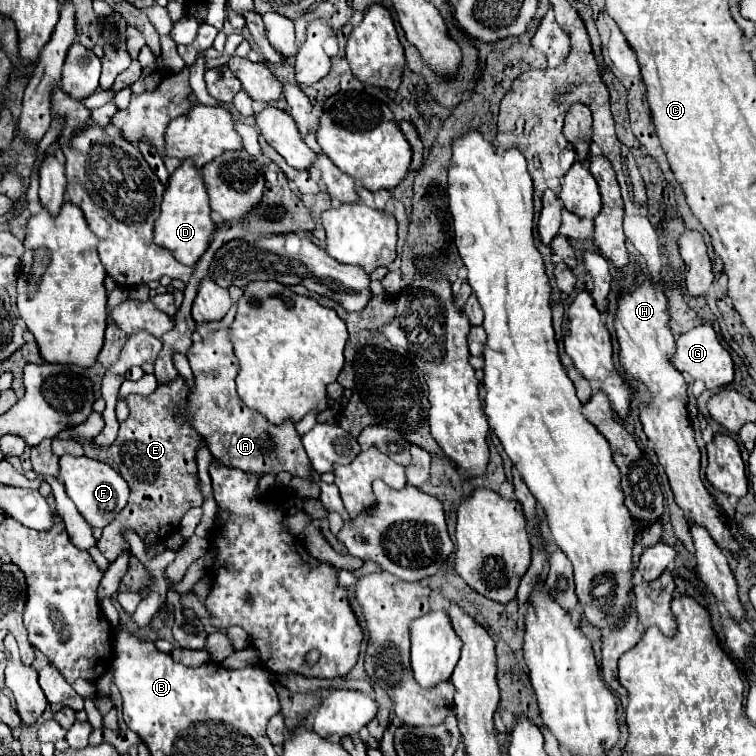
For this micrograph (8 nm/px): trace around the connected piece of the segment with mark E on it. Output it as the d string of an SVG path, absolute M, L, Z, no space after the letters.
M182 378L158 386L150 396L130 394L126 398L130 416L120 424L118 438L112 442L112 446L90 450L90 440L78 438L86 450L86 456L110 464L130 486L130 500L126 508L104 528L104 534L98 540L98 548L108 562L114 562L118 554L128 548L128 542L122 538L124 528L136 530L146 544L154 544L178 528L186 510L202 506L204 502L196 474L196 446L200 442L200 434L186 422L176 422L176 414L180 414L186 406L186 398L188 388Z

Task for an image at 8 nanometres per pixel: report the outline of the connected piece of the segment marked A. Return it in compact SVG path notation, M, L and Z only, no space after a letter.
M220 330L214 332L210 336L206 336L202 342L192 344L190 352L188 352L188 362L190 368L194 372L196 378L196 386L192 396L188 398L188 408L184 412L184 420L192 422L192 426L206 438L208 448L212 452L212 456L222 462L228 468L240 468L244 472L252 472L252 474L280 474L280 472L288 472L292 476L298 476L302 480L314 480L312 476L312 466L310 460L302 448L300 442L300 434L296 432L296 424L292 420L284 420L282 424L272 424L268 422L262 414L258 414L256 410L250 410L236 394L236 384L234 378L238 374L238 360L234 356L230 338L228 338L228 330Z

